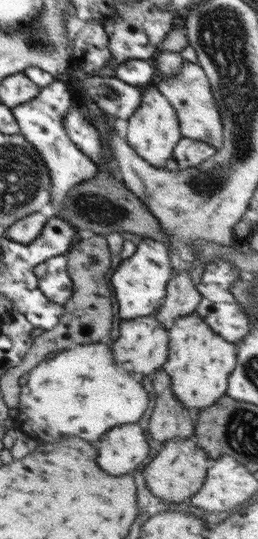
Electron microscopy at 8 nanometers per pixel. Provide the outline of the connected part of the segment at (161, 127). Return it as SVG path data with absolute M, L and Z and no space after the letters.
M155 83L142 87L142 103L134 111L134 115L129 117L127 126L127 142L136 155L144 161L157 168L164 168L166 161L172 157L174 147L182 137L179 130L179 119L176 109L170 105L170 101L160 93Z

